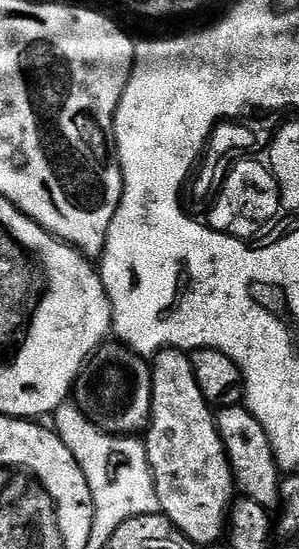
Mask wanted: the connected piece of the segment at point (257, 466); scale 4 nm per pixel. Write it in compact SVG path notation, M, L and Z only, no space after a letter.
M238 405L223 407L218 414L218 425L220 435L224 437L224 446L228 449L228 461L232 463L232 472L236 475L243 497L252 498L266 508L279 507L282 502L282 471L262 424L258 424L258 420L247 408Z

